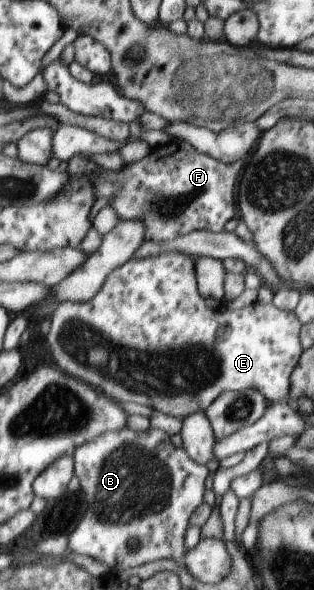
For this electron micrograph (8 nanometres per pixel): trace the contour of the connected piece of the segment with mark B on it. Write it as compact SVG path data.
M120 429L120 431L110 431L98 437L92 437L90 441L82 443L71 455L73 461L73 476L76 477L78 481L78 489L84 491L86 495L86 503L88 503L88 509L84 513L84 517L78 521L78 525L70 532L67 537L67 549L68 551L79 554L86 555L87 557L92 557L100 563L104 563L106 567L114 569L115 571L122 571L123 569L130 569L130 567L136 567L138 565L143 565L144 563L152 563L158 559L172 559L178 562L179 559L187 551L187 546L185 542L185 534L188 527L188 521L194 513L194 509L200 505L202 501L202 491L204 491L204 477L208 475L206 471L206 466L198 465L194 463L192 459L187 455L187 452L176 447L172 447L170 439L168 439L168 434L157 429L145 429L141 432L130 431L130 429Z

